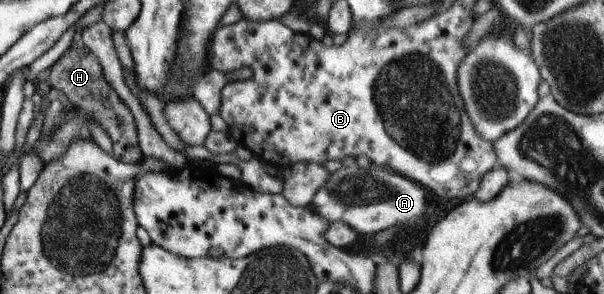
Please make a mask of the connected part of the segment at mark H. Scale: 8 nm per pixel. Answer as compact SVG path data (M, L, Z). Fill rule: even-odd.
M83 43L70 45L60 58L61 60L57 60L49 72L51 88L63 92L71 103L81 110L85 110L92 120L102 126L113 144L113 158L125 161L127 164L143 159L144 154L138 145L133 115L129 108L123 104L119 95L108 85L99 60L83 46Z

